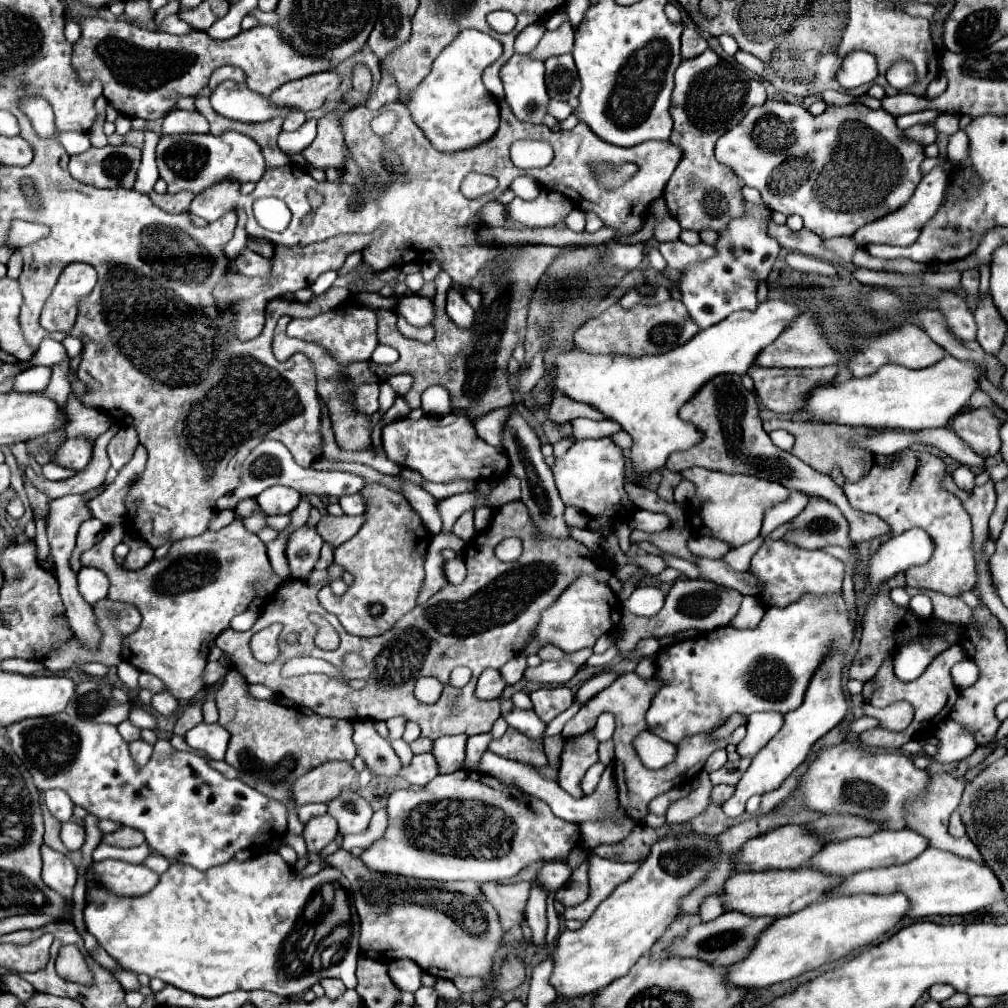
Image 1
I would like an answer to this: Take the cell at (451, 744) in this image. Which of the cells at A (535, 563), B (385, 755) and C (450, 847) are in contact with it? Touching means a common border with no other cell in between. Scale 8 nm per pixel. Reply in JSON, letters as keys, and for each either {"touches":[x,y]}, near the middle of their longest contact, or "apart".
{"A":{"touches":[451,734]},"B":"apart","C":{"touches":[451,772]}}

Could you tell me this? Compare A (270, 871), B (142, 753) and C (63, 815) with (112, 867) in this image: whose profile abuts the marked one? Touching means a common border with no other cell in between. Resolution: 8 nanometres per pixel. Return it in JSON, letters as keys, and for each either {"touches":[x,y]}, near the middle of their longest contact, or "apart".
{"A":{"touches":[119,894]},"B":"apart","C":"apart"}

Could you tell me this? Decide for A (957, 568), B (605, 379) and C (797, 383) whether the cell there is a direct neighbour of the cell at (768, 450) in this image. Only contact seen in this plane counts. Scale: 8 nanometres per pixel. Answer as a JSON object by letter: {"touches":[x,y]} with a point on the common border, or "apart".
{"A":{"touches":[865,512]},"B":{"touches":[692,423]},"C":{"touches":[757,399]}}

